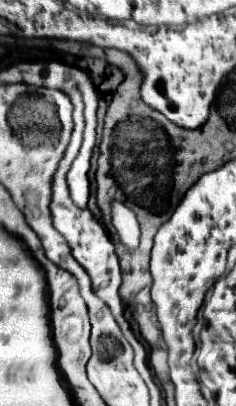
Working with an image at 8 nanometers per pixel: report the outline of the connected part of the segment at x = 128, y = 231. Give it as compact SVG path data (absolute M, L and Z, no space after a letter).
M112 201L110 209L112 209L112 225L118 233L120 243L128 251L134 251L140 245L140 223L134 211L122 201Z

